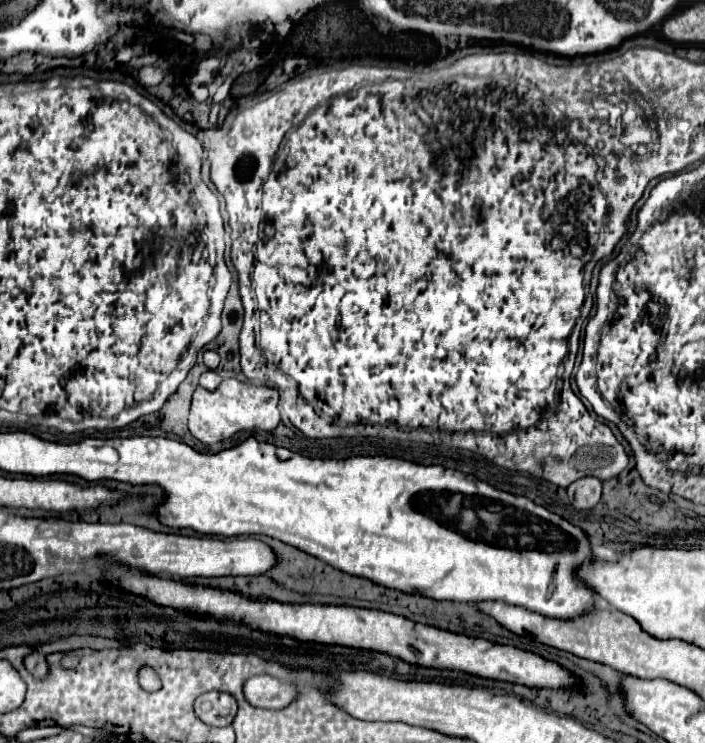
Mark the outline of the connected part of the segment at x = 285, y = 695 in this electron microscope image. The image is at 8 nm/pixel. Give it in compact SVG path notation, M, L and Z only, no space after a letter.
M256 674L244 682L244 696L258 708L286 708L298 696L298 688L290 680L276 680L270 674Z

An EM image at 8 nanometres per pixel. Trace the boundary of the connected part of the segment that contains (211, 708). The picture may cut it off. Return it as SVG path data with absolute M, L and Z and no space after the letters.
M206 692L194 702L196 716L210 726L230 726L236 710L236 700L228 692Z

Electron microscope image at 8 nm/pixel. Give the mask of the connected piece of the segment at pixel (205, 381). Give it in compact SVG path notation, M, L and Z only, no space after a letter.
M208 370L208 372L204 372L200 376L200 386L206 388L206 390L216 390L220 382L222 382L222 378L216 372L212 372L212 370Z

